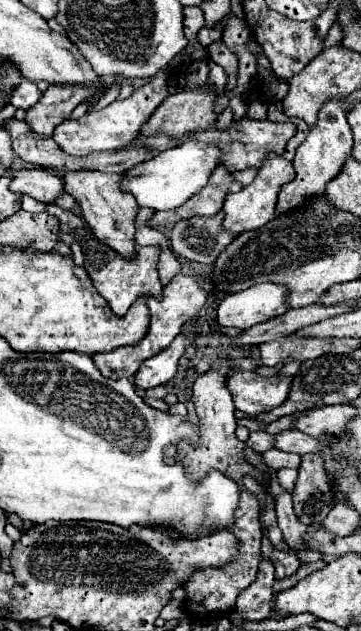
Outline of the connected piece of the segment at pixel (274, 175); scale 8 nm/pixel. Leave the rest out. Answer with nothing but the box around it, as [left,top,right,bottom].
[222,153,294,235]

